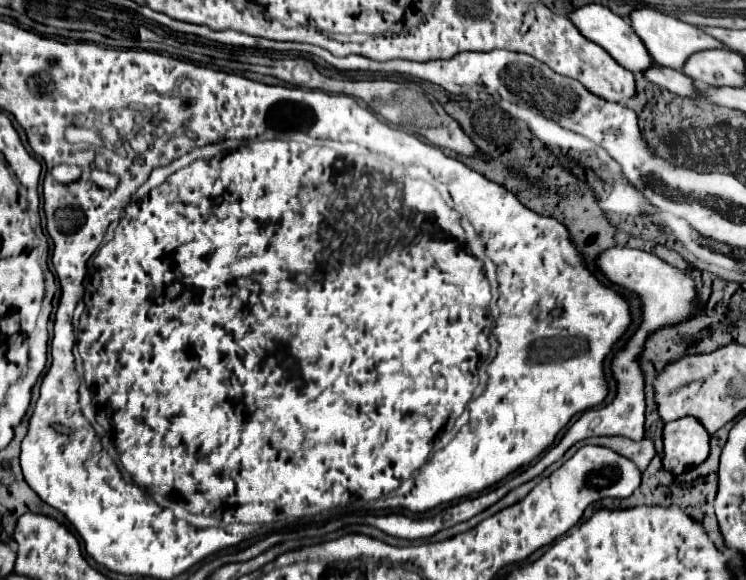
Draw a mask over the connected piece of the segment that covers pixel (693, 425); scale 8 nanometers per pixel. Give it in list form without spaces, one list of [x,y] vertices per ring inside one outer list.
[[[681,418],[663,428],[663,468],[681,474],[687,466],[701,464],[709,454],[709,434],[695,418]]]

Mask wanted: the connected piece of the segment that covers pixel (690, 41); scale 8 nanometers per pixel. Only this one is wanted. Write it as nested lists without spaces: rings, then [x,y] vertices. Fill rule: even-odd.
[[[637,8],[629,14],[631,18],[631,28],[635,30],[635,34],[641,38],[641,42],[645,44],[649,56],[661,64],[661,66],[669,66],[669,68],[675,68],[675,70],[681,70],[683,62],[695,52],[695,50],[707,50],[707,48],[725,48],[723,44],[715,42],[715,38],[711,38],[709,34],[705,34],[701,28],[695,28],[687,22],[681,22],[679,18],[675,16],[669,16],[669,14],[663,14],[655,8]]]

